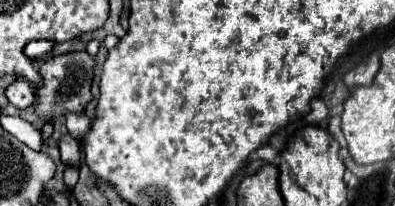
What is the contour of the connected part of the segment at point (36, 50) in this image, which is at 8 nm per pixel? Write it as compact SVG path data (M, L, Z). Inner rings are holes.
M38 40L38 42L30 42L26 46L26 54L30 58L40 58L40 56L46 56L52 48L54 48L54 42L52 40Z

